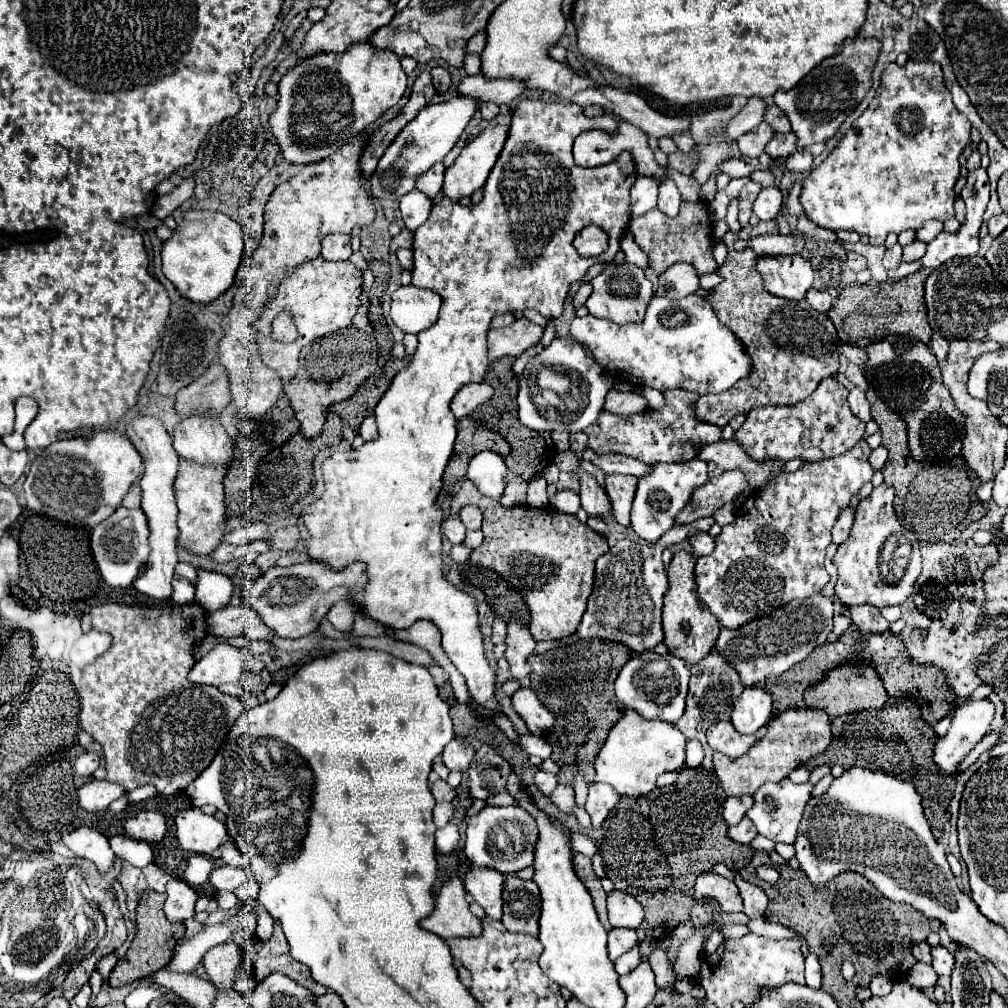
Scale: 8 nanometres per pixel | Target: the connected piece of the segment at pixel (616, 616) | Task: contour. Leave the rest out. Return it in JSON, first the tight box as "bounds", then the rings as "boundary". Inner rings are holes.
{"bounds":[577,519,713,653],"boundary":[[[697,519],[687,525],[673,525],[665,537],[657,543],[637,543],[631,539],[617,541],[605,555],[597,559],[595,567],[595,585],[593,593],[587,601],[587,611],[581,619],[581,625],[577,629],[579,639],[603,639],[603,641],[615,641],[623,643],[629,649],[643,653],[657,643],[663,641],[663,629],[661,629],[661,607],[663,607],[663,595],[667,591],[667,573],[661,561],[661,551],[667,547],[667,543],[683,541],[691,531],[689,529],[701,529],[707,531],[713,525],[713,519]]]}

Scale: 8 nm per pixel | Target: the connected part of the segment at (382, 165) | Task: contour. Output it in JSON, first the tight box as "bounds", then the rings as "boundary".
{"bounds":[371,95,481,199],"boundary":[[[457,95],[451,97],[445,103],[425,105],[419,115],[403,127],[403,131],[393,139],[389,149],[383,153],[377,171],[371,177],[371,191],[375,197],[385,199],[397,199],[409,191],[415,189],[415,181],[421,173],[425,173],[431,165],[445,159],[445,155],[453,149],[453,145],[463,135],[465,127],[477,113],[481,101],[477,97],[469,95]]]}

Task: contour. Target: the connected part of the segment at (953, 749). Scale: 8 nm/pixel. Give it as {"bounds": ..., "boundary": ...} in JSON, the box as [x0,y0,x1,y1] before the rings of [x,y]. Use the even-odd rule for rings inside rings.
{"bounds":[933,701,995,777],"boundary":[[[967,701],[953,717],[949,733],[935,743],[933,763],[941,777],[953,777],[961,761],[989,733],[995,707],[991,701]]]}

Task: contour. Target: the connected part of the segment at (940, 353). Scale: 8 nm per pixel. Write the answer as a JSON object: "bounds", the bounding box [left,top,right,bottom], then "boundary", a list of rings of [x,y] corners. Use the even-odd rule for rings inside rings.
{"bounds":[929,331,949,361],"boundary":[[[937,331],[931,335],[931,345],[929,345],[931,349],[933,349],[933,353],[935,353],[935,357],[939,359],[939,361],[943,361],[945,357],[947,357],[947,349],[949,349],[949,341],[945,339],[945,337],[941,337]]]}

